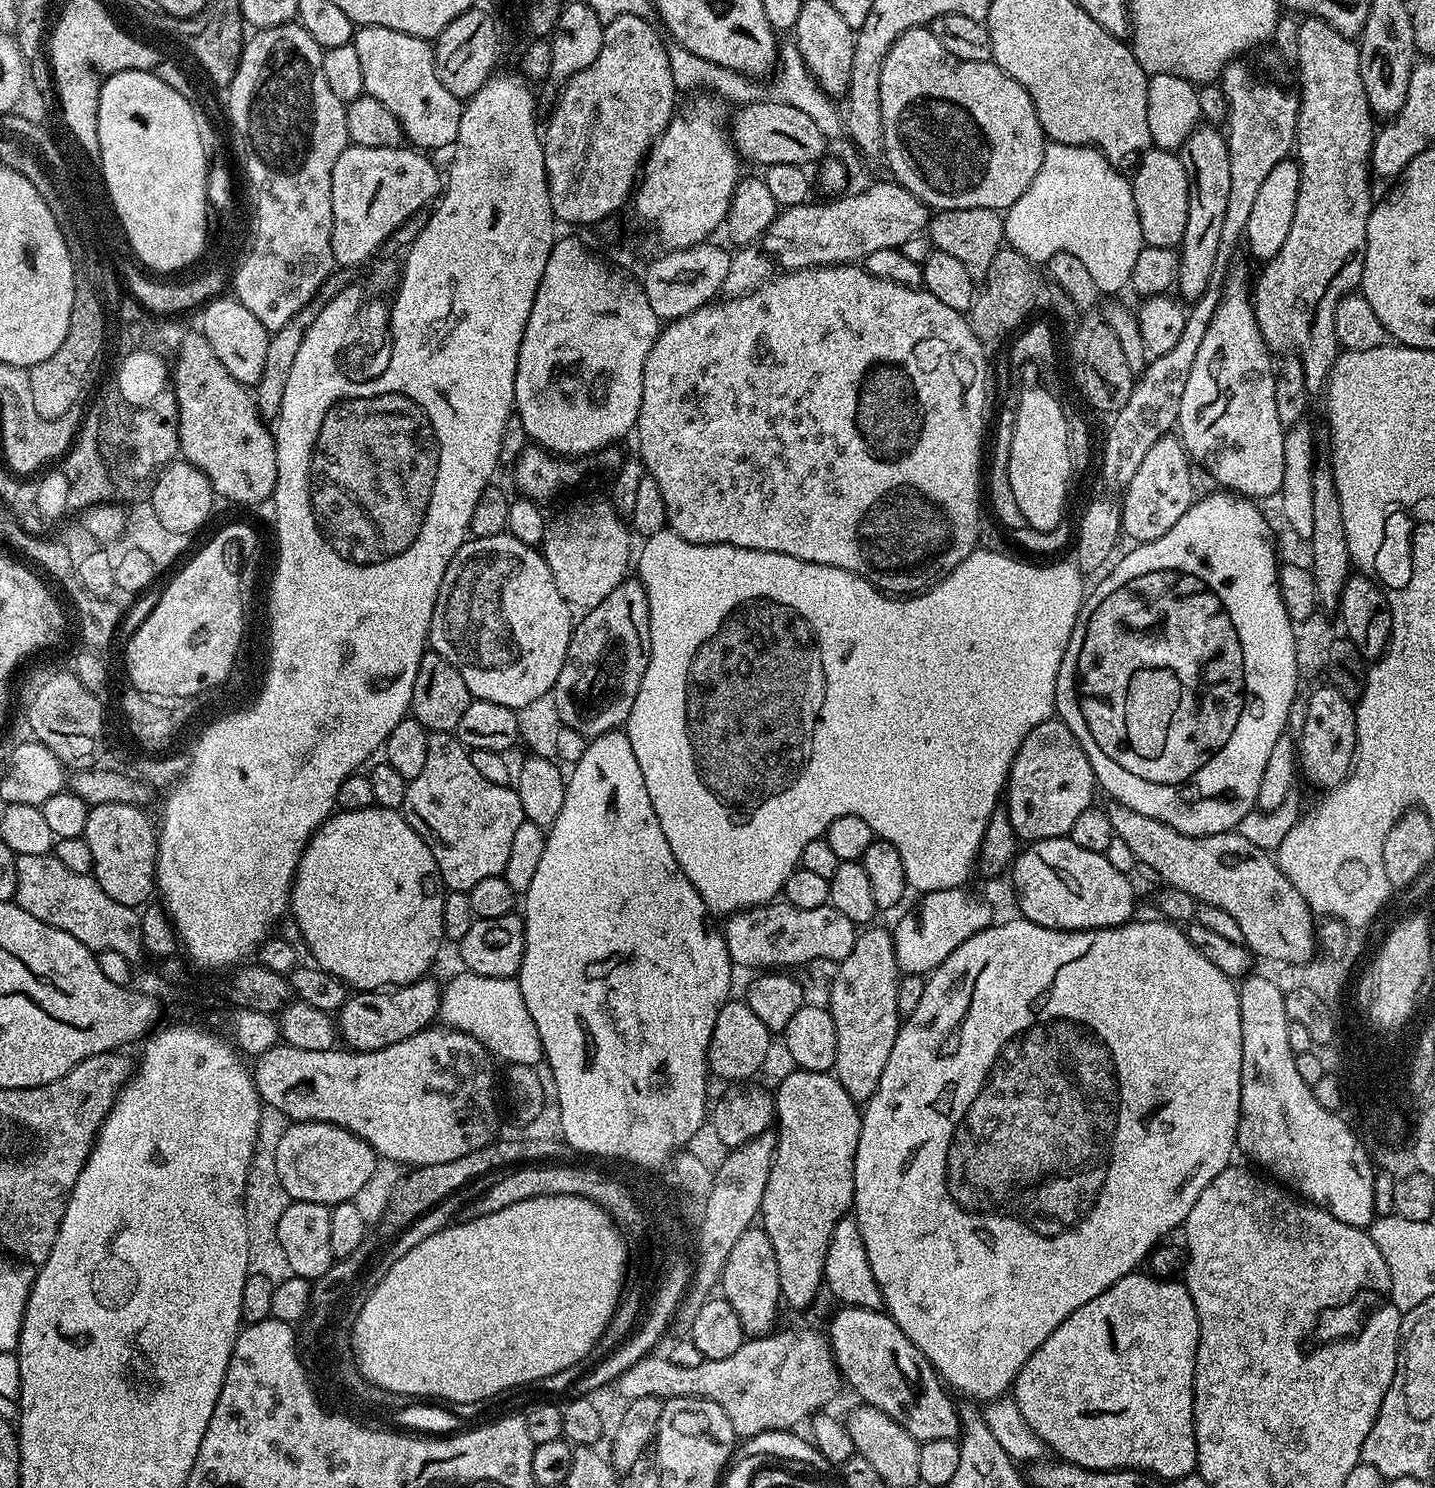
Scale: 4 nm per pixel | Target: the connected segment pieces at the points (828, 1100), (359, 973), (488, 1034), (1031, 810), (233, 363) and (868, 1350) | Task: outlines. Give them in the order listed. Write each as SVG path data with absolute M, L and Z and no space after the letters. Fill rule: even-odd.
M792 1070L789 1076L784 1076L780 1080L780 1085L774 1088L774 1099L776 1102L775 1123L778 1125L776 1132L776 1157L772 1159L772 1169L770 1178L766 1178L766 1194L762 1194L762 1206L760 1207L759 1219L762 1221L764 1233L770 1238L774 1246L774 1258L778 1262L778 1282L780 1283L780 1295L783 1303L792 1308L811 1309L814 1302L814 1294L824 1284L824 1267L826 1266L826 1250L830 1246L830 1234L834 1234L834 1226L842 1217L849 1215L853 1207L854 1198L854 1158L858 1150L858 1138L860 1137L860 1117L861 1109L857 1101L842 1090L842 1082L836 1080L832 1072L806 1072L803 1070Z
M373 806L366 810L353 812L337 811L324 821L321 828L308 839L304 853L296 867L296 877L292 879L292 899L290 901L290 916L296 921L299 935L304 936L304 944L312 955L311 963L317 968L326 970L334 978L338 978L345 986L361 992L375 992L381 988L395 988L398 984L409 984L415 980L425 979L429 975L428 967L436 960L440 952L440 943L445 943L446 937L442 926L442 906L446 889L438 866L434 862L434 854L430 854L430 846L422 842L422 838L410 825L404 821L403 815L395 808Z
M461 972L462 974L454 977L448 984L445 983L440 996L440 1010L439 1010L439 1021L445 1026L455 1029L458 1032L468 1033L471 1037L474 1037L476 1041L483 1045L489 1053L496 1057L506 1061L506 1064L518 1064L518 1065L530 1065L532 1067L537 1067L539 1063L543 1061L544 1057L544 1047L542 1046L541 1038L538 1033L538 1026L534 1023L534 1018L531 1017L529 1010L526 1009L525 999L522 998L522 992L520 988L520 983L517 979L513 977L508 977L506 979L502 978L490 978L484 975L474 975L469 972Z
M1050 718L1026 734L1008 769L1006 811L1010 826L1024 842L1067 837L1078 814L1093 807L1096 792L1096 775L1086 750L1082 750L1078 738L1074 738L1063 720Z
M213 298L203 305L204 317L200 320L198 331L210 342L210 350L214 350L218 362L230 370L230 374L238 383L245 386L255 386L262 378L265 365L267 344L270 337L266 326L246 310L235 298Z
M837 1307L832 1319L827 1321L826 1335L843 1383L847 1387L849 1384L861 1396L859 1399L863 1403L894 1418L894 1422L898 1422L898 1426L918 1442L956 1440L959 1437L962 1416L952 1405L953 1397L946 1391L922 1350L906 1338L898 1322L894 1322L887 1311Z

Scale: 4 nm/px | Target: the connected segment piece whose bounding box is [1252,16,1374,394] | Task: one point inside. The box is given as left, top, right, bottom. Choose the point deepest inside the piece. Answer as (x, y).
(1295, 298)

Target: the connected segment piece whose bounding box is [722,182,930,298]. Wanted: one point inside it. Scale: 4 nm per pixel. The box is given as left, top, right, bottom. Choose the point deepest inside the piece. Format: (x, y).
(844, 231)

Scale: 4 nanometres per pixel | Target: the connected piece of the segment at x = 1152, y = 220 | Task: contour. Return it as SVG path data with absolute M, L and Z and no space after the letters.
M1152 146L1139 160L1140 165L1136 173L1131 173L1130 183L1138 222L1142 226L1142 238L1150 248L1176 248L1182 242L1182 234L1186 230L1186 210L1190 206L1188 172L1184 169L1183 159L1175 151Z

